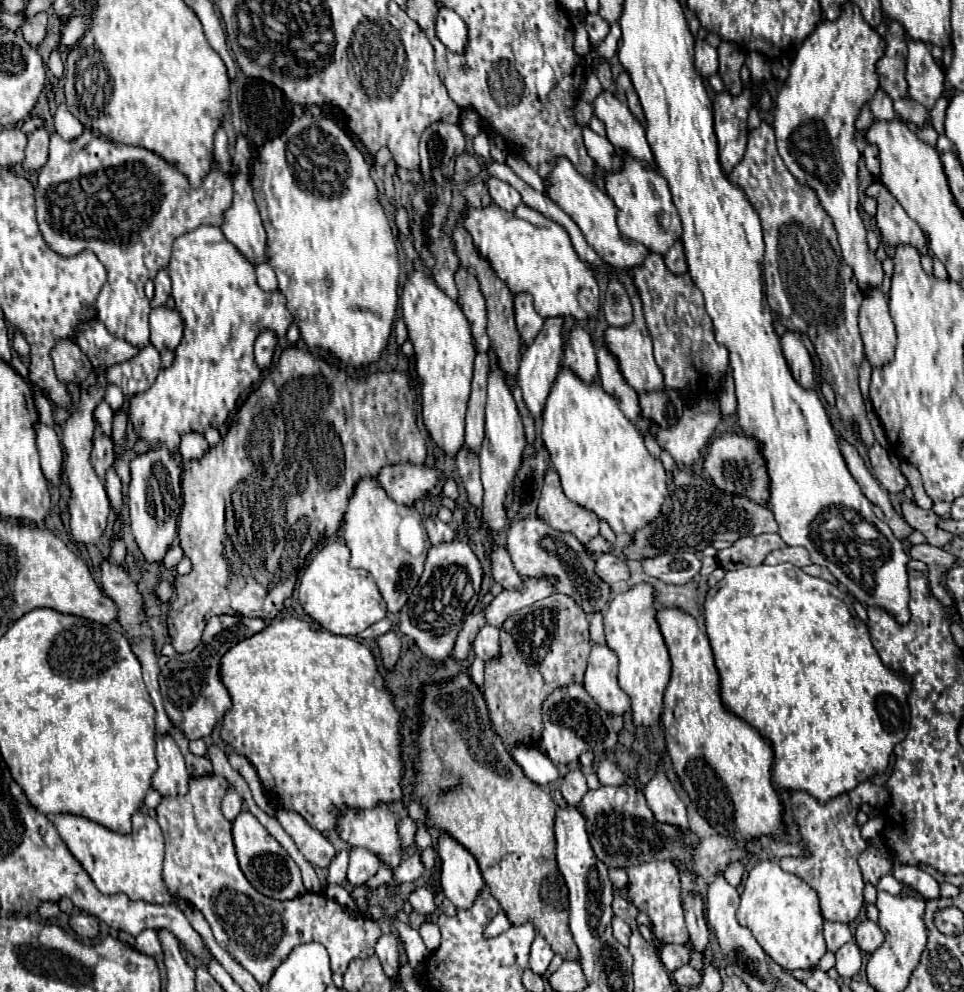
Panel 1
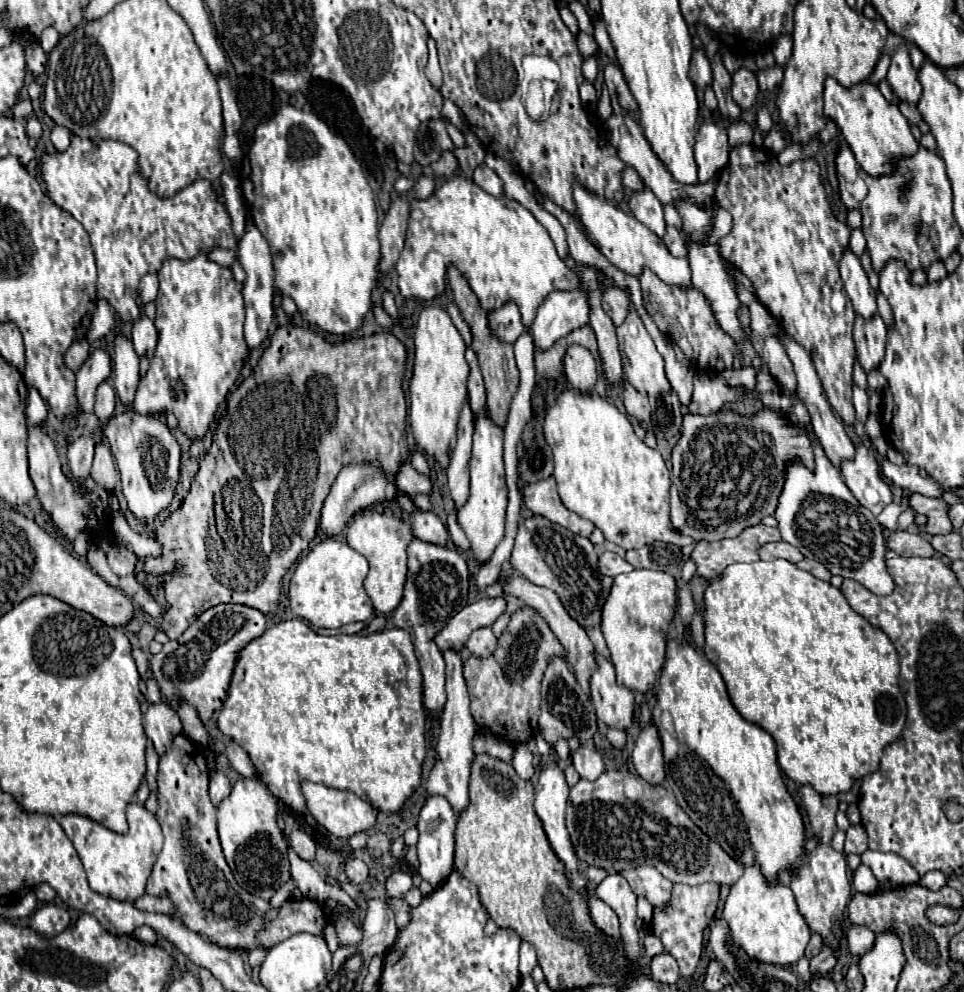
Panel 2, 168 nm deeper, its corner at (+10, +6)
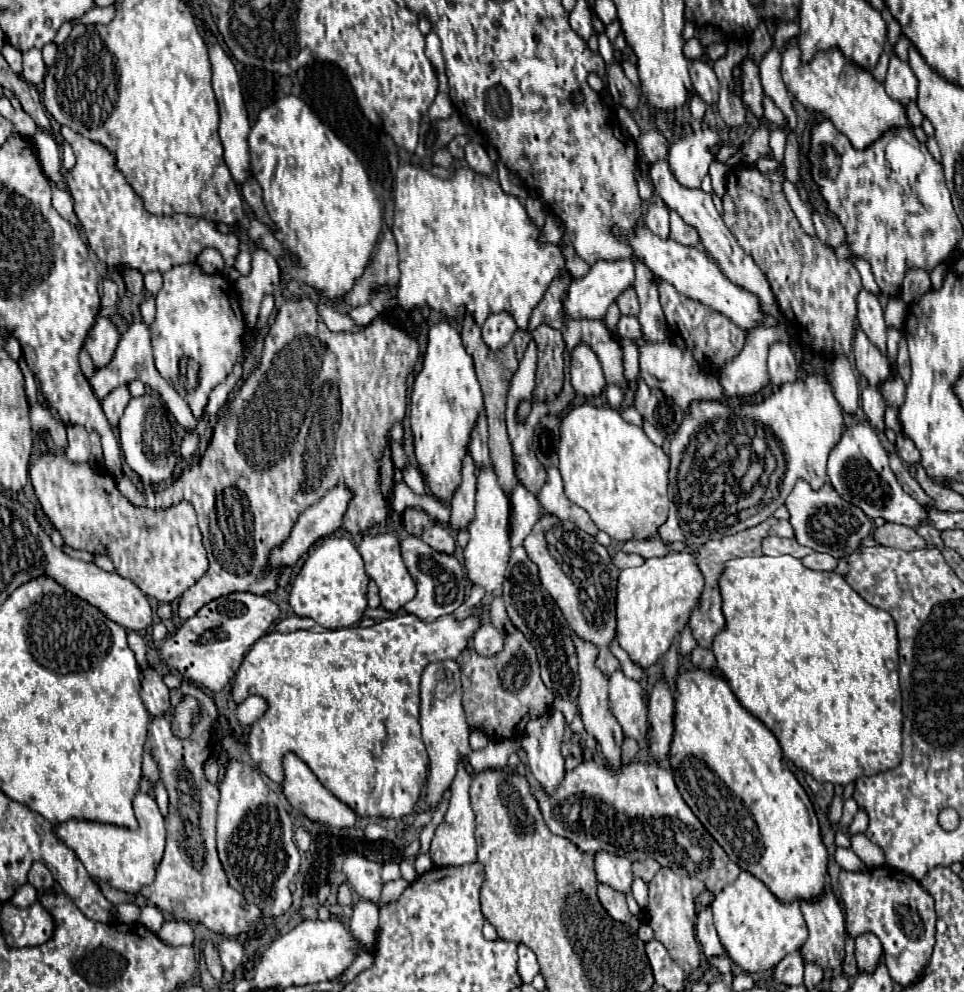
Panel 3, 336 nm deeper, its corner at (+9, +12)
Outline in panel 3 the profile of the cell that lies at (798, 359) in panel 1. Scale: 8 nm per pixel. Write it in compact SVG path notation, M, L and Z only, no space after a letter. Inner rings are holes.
M774 344L770 346L768 354L768 372L770 372L770 382L780 386L786 382L794 382L798 378L798 360L794 356L794 350L790 344Z

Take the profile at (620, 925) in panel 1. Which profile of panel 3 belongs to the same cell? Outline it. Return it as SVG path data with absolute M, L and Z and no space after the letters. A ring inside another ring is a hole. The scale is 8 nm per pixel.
M598 884L598 898L602 902L602 906L606 908L606 912L620 922L628 922L630 920L630 910L626 906L626 898L622 892L606 886L606 884Z

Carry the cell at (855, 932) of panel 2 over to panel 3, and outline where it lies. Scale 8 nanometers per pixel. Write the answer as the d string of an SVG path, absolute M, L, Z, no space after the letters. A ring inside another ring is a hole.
M874 934L856 936L856 962L860 972L872 974L882 960L882 944Z

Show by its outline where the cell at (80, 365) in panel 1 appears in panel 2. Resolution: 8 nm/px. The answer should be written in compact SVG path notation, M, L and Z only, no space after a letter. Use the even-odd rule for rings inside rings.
M77 340L77 342L73 342L69 346L69 350L65 352L63 360L65 360L67 368L71 368L73 372L77 372L87 356L89 356L89 342L87 340Z

